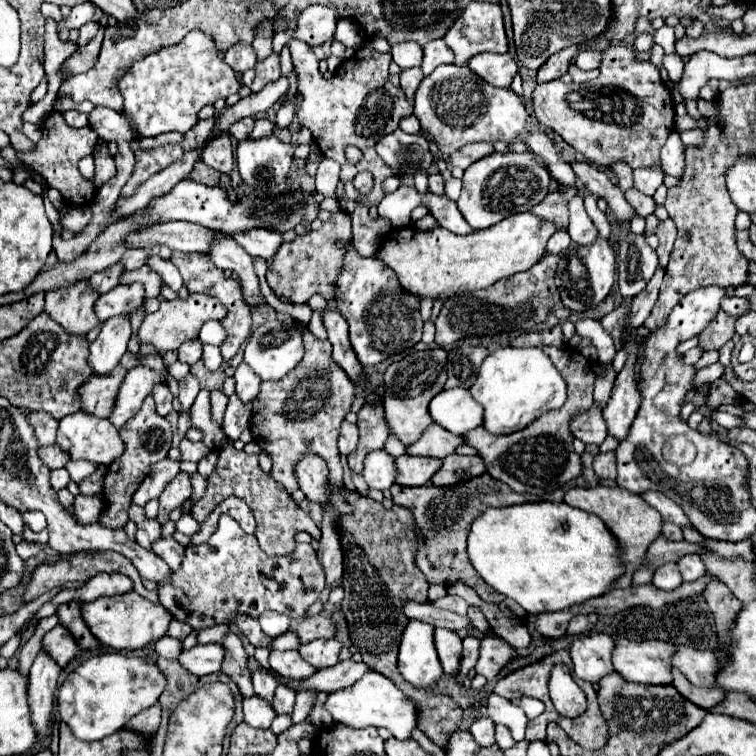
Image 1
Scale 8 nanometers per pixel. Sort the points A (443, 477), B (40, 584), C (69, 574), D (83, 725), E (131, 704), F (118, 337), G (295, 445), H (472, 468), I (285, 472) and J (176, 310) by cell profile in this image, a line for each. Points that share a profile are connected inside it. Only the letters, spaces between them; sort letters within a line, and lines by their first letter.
A H
B C
D E
F
G I
J

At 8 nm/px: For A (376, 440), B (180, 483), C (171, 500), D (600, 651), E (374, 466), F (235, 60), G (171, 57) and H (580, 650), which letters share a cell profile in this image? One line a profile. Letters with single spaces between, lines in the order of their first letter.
A
B C
D H
E
F
G

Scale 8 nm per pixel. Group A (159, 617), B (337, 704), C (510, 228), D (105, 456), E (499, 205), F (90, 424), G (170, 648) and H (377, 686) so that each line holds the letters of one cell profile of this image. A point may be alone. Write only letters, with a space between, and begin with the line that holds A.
A
B H
C
D F
E
G

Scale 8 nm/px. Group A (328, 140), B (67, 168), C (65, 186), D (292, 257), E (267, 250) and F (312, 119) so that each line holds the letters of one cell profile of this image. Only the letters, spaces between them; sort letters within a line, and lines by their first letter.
A F
B C
D
E

